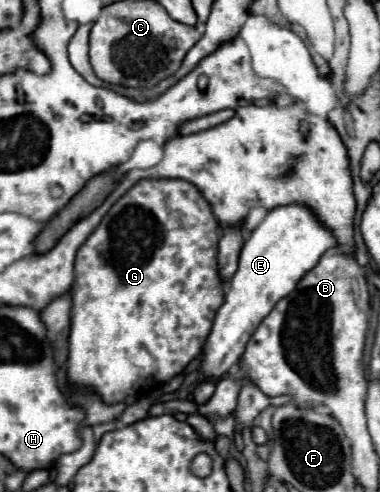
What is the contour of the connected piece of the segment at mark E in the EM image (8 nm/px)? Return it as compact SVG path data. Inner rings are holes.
M292 204L270 210L244 242L238 270L230 280L230 288L224 294L224 302L216 312L212 330L202 348L200 380L220 380L234 364L238 364L246 342L258 324L270 314L274 304L282 296L288 296L296 288L298 280L318 264L320 256L334 246L334 236L318 224L316 216L306 206Z

